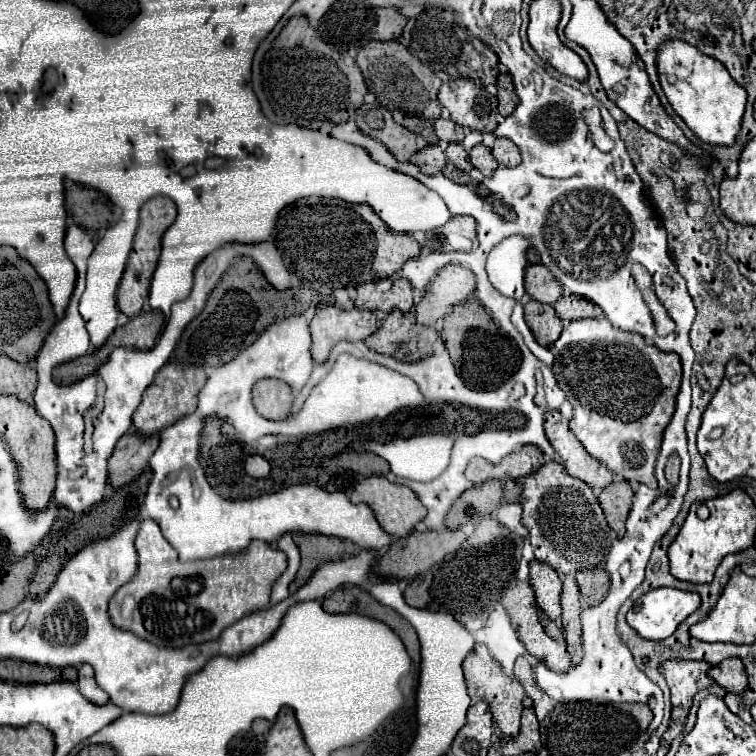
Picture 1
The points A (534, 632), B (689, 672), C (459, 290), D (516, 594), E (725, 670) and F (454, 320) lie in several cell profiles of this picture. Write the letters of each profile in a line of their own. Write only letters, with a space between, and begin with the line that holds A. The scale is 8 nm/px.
A D
B
C
E
F

